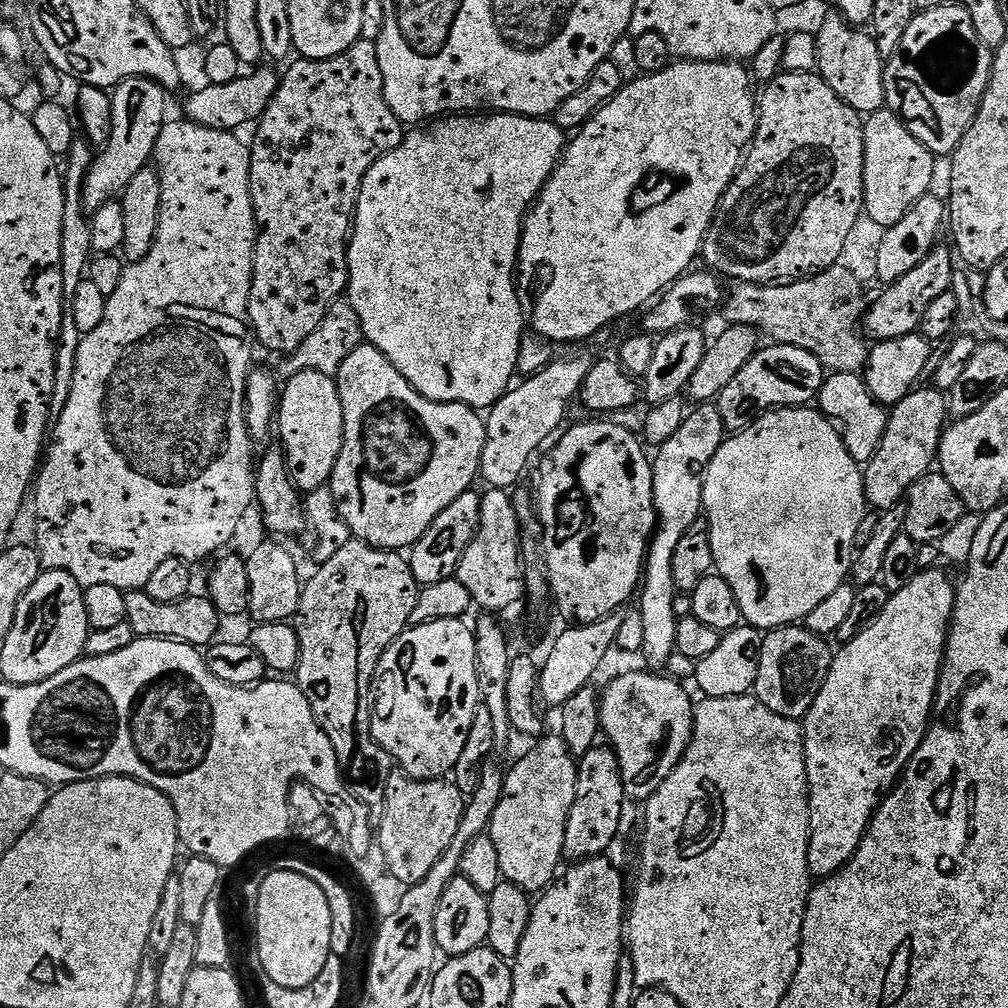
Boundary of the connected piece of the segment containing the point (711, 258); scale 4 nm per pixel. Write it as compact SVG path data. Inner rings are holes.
M781 71L768 84L763 85L758 96L758 115L756 117L756 133L741 163L739 172L720 199L720 208L712 220L710 230L704 239L702 264L721 278L736 280L740 284L779 284L794 280L806 280L817 276L827 268L835 268L840 264L842 246L846 246L846 238L850 230L854 230L854 222L858 222L864 210L864 120L861 113L855 112L816 72Z

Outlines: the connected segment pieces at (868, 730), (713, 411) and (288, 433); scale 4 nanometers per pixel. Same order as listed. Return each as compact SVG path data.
M932 568L922 570L910 582L910 586L902 586L902 590L891 593L886 602L886 610L878 614L878 618L867 628L863 628L849 644L840 644L838 651L833 655L832 665L826 674L826 682L814 702L814 706L804 717L802 727L804 729L804 753L806 754L806 774L808 775L808 801L810 802L810 842L808 843L808 865L813 877L823 878L835 876L858 850L862 838L868 829L868 823L872 821L880 803L885 795L896 787L903 771L908 767L912 756L923 742L928 732L928 725L934 716L936 702L936 687L940 681L940 669L944 666L944 647L948 644L948 630L952 622L952 612L956 609L957 585L944 572Z
M709 402L693 407L682 427L655 453L652 460L654 482L654 506L657 526L644 558L642 587L638 592L638 611L642 614L644 651L642 659L652 670L664 670L676 656L676 615L674 598L678 594L674 582L674 550L686 530L701 519L704 510L704 474L708 463L724 445L726 429L715 403Z
M306 370L283 381L278 396L278 432L279 428L278 440L284 450L292 485L304 494L327 485L334 474L338 454L342 454L344 441L342 398L335 379Z

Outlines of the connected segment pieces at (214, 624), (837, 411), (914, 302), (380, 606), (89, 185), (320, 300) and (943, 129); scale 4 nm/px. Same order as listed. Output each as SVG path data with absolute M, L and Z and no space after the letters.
M143 590L125 591L126 623L132 627L133 637L145 640L177 640L194 648L207 649L217 639L222 617L207 595L189 594L173 604L154 602Z
M833 372L825 375L818 397L818 408L836 425L846 450L850 450L850 458L854 458L858 465L867 466L886 434L888 412L885 405L879 404L874 394L870 394L863 375L855 372Z
M937 246L921 264L914 266L914 270L910 270L910 274L906 274L906 278L887 285L883 289L884 293L873 304L871 301L867 305L862 321L865 337L869 341L879 342L913 335L919 329L922 314L926 314L930 302L934 302L934 298L946 294L953 287L952 260L954 264L954 252L951 247Z
M351 538L334 558L319 565L309 580L307 577L294 617L300 647L294 682L302 694L306 694L306 702L310 702L318 726L326 738L330 738L330 746L334 746L348 796L366 812L368 808L367 815L376 822L384 813L386 786L394 775L392 755L372 736L376 667L385 650L409 627L410 614L414 614L414 606L418 606L422 587L414 578L411 563L400 556L403 555L399 551L375 548Z
M132 76L116 85L111 93L112 129L110 142L95 153L92 169L84 181L82 204L89 213L97 212L106 202L117 199L130 186L130 178L146 167L156 155L160 129L166 123L164 116L165 89L145 76Z
M359 39L354 46L350 46L350 50L346 50L340 56L329 60L296 58L288 66L288 73L280 76L280 85L270 106L261 114L255 125L256 137L250 140L250 194L256 219L256 249L252 255L252 285L248 299L247 323L254 333L257 345L260 343L262 347L269 348L272 352L280 352L279 354L291 354L298 350L302 342L309 338L310 334L314 334L314 330L318 330L318 322L326 318L326 310L331 304L345 295L348 287L348 237L352 234L352 217L356 215L356 199L360 197L362 178L366 178L370 166L374 166L378 158L398 147L406 135L405 125L392 113L384 97L382 66L378 66L378 50L373 41Z
M945 2L934 10L917 12L910 22L910 27L902 37L898 50L884 65L884 89L886 90L886 104L895 112L904 125L932 151L937 158L951 157L958 142L970 130L974 118L980 109L982 98L988 89L992 77L993 49L982 46L982 38L974 31L974 22L970 22L970 14L962 10L955 2Z

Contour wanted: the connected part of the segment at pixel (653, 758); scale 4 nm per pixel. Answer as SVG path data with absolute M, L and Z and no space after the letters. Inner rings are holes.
M643 670L644 672L628 672L625 676L620 676L617 680L612 680L608 684L608 689L603 689L600 698L600 727L603 735L608 735L607 743L616 752L616 757L620 763L622 770L622 782L624 783L624 794L629 801L640 800L639 802L647 802L653 794L666 782L666 778L670 778L670 774L678 766L678 762L686 754L688 744L692 741L692 721L694 719L694 700L684 693L684 688L676 680L664 676L668 674L657 674L652 670Z

